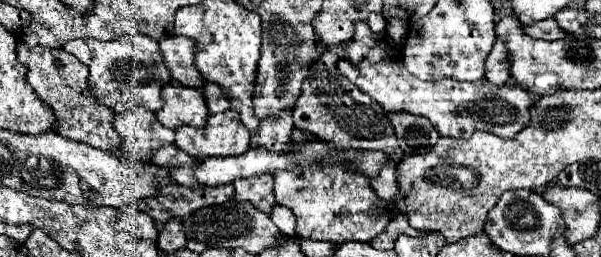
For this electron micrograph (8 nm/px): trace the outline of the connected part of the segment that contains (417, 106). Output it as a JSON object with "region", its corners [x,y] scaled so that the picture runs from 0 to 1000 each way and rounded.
{"region":[[[619,187],[612,202],[612,218],[606,218],[596,249],[586,249],[579,226],[569,226],[562,241],[562,272],[572,288],[572,296],[582,296],[582,311],[602,350],[609,358],[612,374],[619,374],[639,428],[652,428],[652,436],[662,436],[662,428],[676,428],[682,444],[699,444],[699,451],[709,451],[719,490],[729,506],[732,529],[742,529],[742,537],[782,537],[792,506],[805,506],[805,514],[819,514],[832,537],[855,537],[865,506],[872,506],[879,482],[882,482],[882,420],[889,412],[889,389],[882,374],[879,350],[872,350],[869,335],[862,327],[835,327],[835,335],[825,335],[825,327],[815,327],[809,311],[792,311],[792,319],[759,319],[759,311],[732,311],[729,327],[722,319],[705,319],[692,296],[686,296],[672,249],[669,249],[669,226],[659,226],[659,210],[652,210],[652,195],[646,187]]]}

